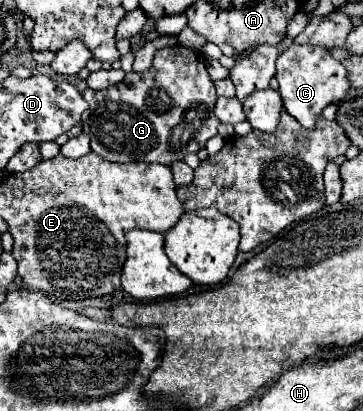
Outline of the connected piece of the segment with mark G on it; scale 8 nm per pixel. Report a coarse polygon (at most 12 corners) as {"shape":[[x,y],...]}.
{"shape":[[204,54],[86,90],[92,152],[172,166],[218,134]]}

